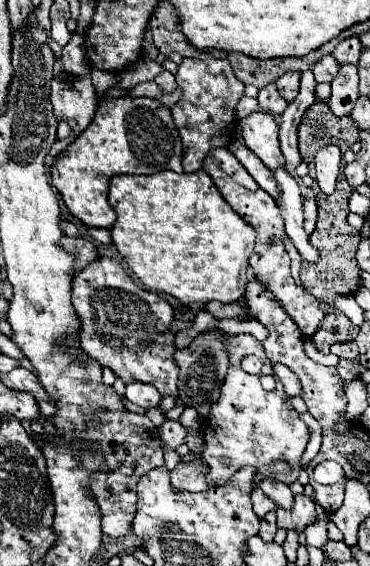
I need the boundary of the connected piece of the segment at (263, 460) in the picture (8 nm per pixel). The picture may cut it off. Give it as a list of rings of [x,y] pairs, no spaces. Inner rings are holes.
[[[230,335],[226,341],[230,367],[222,385],[222,395],[210,409],[208,424],[212,426],[212,431],[206,433],[206,445],[200,455],[210,467],[210,483],[224,485],[238,469],[246,465],[256,465],[260,471],[270,471],[276,461],[284,461],[290,465],[290,473],[298,471],[300,457],[310,439],[308,425],[298,417],[294,409],[286,407],[284,387],[280,387],[282,383],[276,378],[270,361],[266,359],[262,343],[252,335]],[[244,355],[260,357],[263,366],[259,374],[248,375],[240,367]],[[261,374],[271,374],[276,378],[274,391],[262,389]]]

